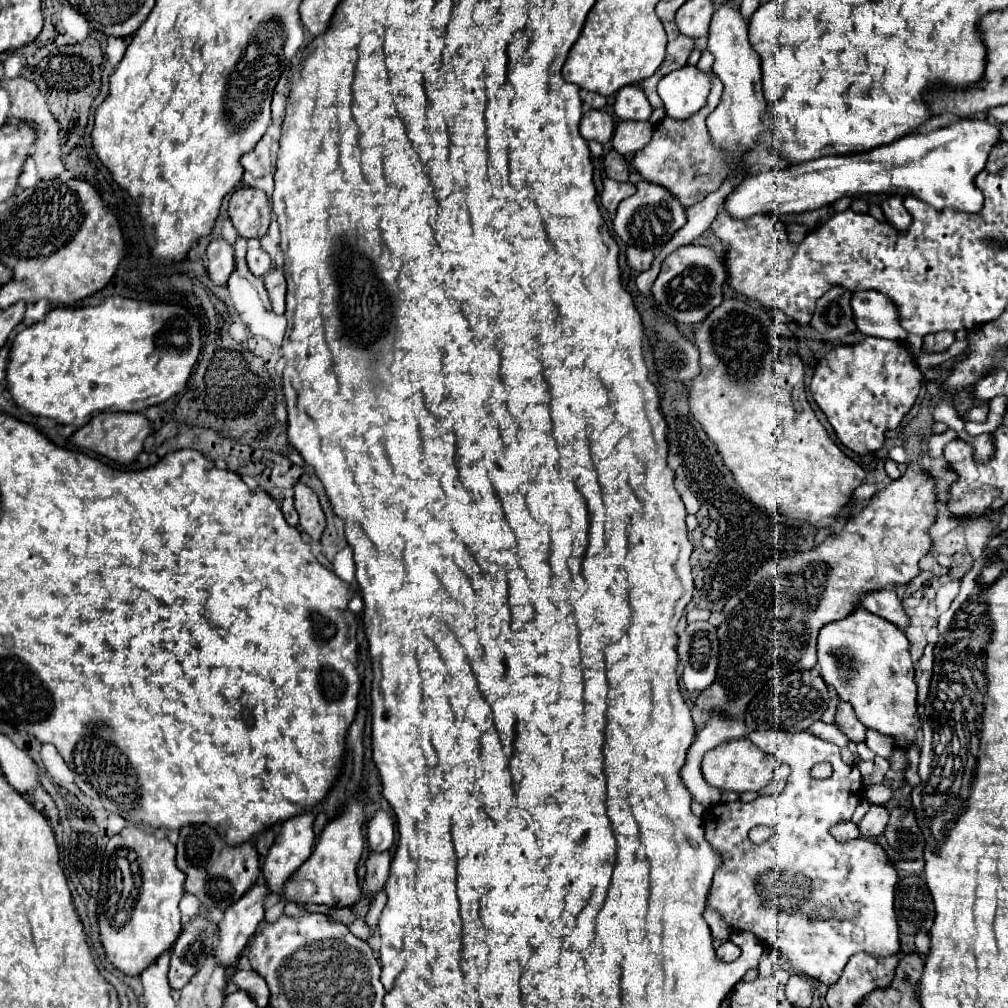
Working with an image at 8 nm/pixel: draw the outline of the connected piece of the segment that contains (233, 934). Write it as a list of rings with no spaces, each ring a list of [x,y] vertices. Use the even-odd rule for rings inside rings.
[[[259,880],[247,894],[241,896],[241,900],[225,910],[225,916],[219,922],[219,946],[215,948],[219,966],[235,966],[235,962],[243,954],[259,922],[263,920],[265,896],[267,886],[263,880]]]

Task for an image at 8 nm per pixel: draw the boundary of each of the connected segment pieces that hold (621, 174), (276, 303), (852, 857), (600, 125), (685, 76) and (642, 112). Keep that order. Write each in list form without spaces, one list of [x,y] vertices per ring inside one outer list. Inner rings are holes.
[[[609,150],[603,164],[605,164],[605,172],[607,172],[609,178],[613,178],[613,180],[629,180],[629,164],[619,152]]]
[[[273,270],[265,276],[265,288],[273,306],[275,314],[285,314],[285,294],[287,294],[287,282],[283,276],[283,270]]]
[[[765,730],[765,732],[751,732],[749,734],[749,740],[761,748],[763,752],[769,752],[773,756],[777,756],[781,762],[789,764],[791,768],[791,774],[787,778],[787,784],[785,784],[785,790],[781,794],[775,794],[775,796],[759,796],[757,800],[745,804],[741,800],[733,802],[733,804],[717,804],[713,806],[707,814],[705,814],[705,830],[707,830],[707,842],[711,844],[711,848],[721,854],[723,858],[723,864],[721,868],[715,872],[713,876],[713,886],[711,886],[711,894],[709,894],[709,904],[721,912],[723,920],[733,928],[733,930],[743,930],[743,932],[751,932],[755,934],[761,942],[767,942],[769,946],[777,948],[789,962],[789,966],[793,968],[793,972],[799,972],[799,974],[805,974],[805,976],[811,976],[815,980],[819,980],[821,984],[825,986],[831,986],[833,982],[837,982],[837,976],[841,976],[841,970],[845,968],[847,960],[851,954],[857,954],[857,952],[867,952],[867,954],[873,954],[873,956],[891,956],[891,954],[897,954],[899,952],[899,930],[897,930],[897,918],[895,918],[895,910],[893,910],[893,894],[895,894],[895,884],[897,884],[897,872],[895,868],[889,864],[883,848],[875,842],[875,840],[865,840],[865,838],[857,838],[857,840],[849,840],[845,844],[839,844],[831,834],[829,834],[829,828],[835,826],[837,822],[841,820],[849,820],[853,810],[857,808],[859,800],[861,800],[861,794],[863,794],[863,778],[861,778],[861,772],[857,766],[853,764],[845,764],[839,756],[839,746],[831,744],[831,742],[825,742],[809,732],[797,732],[797,734],[791,734],[791,732],[781,732],[781,730]],[[819,762],[829,762],[833,766],[833,774],[829,778],[823,778],[823,780],[817,780],[811,776],[811,768]],[[759,824],[769,824],[773,826],[773,836],[763,842],[763,844],[753,844],[749,840],[749,830],[753,826],[759,826]]]
[[[587,110],[581,118],[579,132],[585,140],[607,144],[613,138],[613,118],[605,110]]]
[[[685,66],[667,74],[657,92],[665,102],[667,116],[673,120],[683,120],[703,108],[709,94],[709,72],[701,72],[695,66]]]
[[[625,86],[617,92],[613,104],[615,116],[621,120],[649,120],[653,108],[639,86]]]

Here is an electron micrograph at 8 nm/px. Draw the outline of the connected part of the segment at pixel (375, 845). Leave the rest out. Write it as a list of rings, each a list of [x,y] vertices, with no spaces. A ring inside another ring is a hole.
[[[379,810],[365,828],[367,836],[367,848],[371,852],[383,852],[389,850],[395,838],[395,820],[389,810]]]

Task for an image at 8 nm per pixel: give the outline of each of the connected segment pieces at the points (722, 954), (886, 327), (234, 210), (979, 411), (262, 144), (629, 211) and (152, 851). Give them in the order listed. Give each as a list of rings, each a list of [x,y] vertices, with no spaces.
[[[725,942],[717,948],[717,956],[723,960],[723,962],[729,962],[729,960],[735,960],[737,956],[741,954],[741,948],[735,946],[733,942]]]
[[[875,290],[853,292],[851,308],[853,320],[865,336],[889,340],[905,340],[909,336],[907,330],[899,324],[895,304]]]
[[[239,188],[229,200],[229,218],[243,238],[263,238],[271,222],[269,198],[259,188]]]
[[[977,406],[977,408],[971,408],[963,420],[975,420],[975,422],[985,422],[987,420],[987,412],[989,412],[989,406]]]
[[[265,134],[265,136],[257,142],[257,146],[255,146],[249,154],[245,154],[245,156],[241,158],[241,166],[245,168],[245,172],[253,174],[255,178],[261,178],[261,176],[265,176],[267,172],[271,172],[271,170],[273,170],[271,146],[273,146],[273,140]]]
[[[641,180],[637,184],[637,192],[619,204],[613,218],[613,230],[629,246],[637,246],[645,250],[659,250],[673,238],[673,234],[679,228],[683,228],[685,222],[687,222],[685,210],[669,190],[661,188],[659,184]]]
[[[125,828],[121,834],[113,836],[105,848],[105,866],[101,872],[101,886],[97,896],[97,922],[99,940],[105,948],[109,962],[127,976],[139,976],[147,970],[163,952],[171,950],[181,932],[181,912],[179,900],[183,898],[185,874],[175,864],[175,846],[163,838],[157,840],[153,834],[145,834],[135,828]]]

